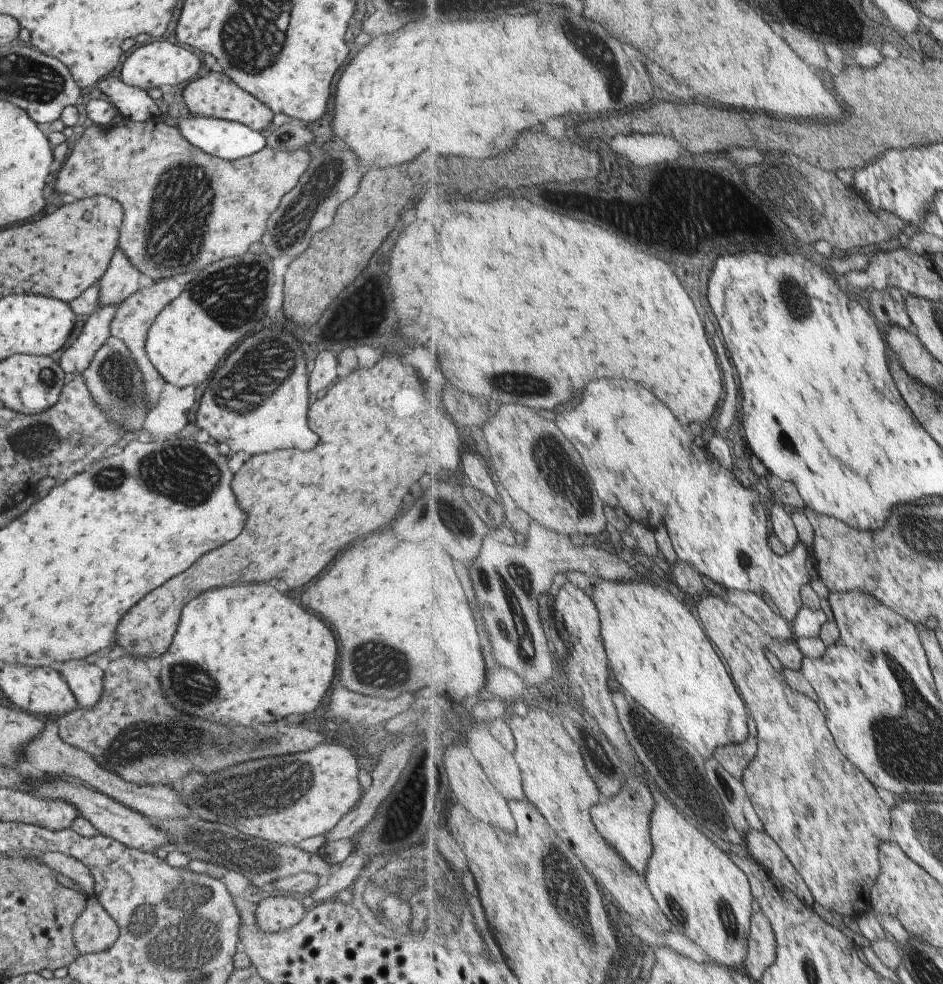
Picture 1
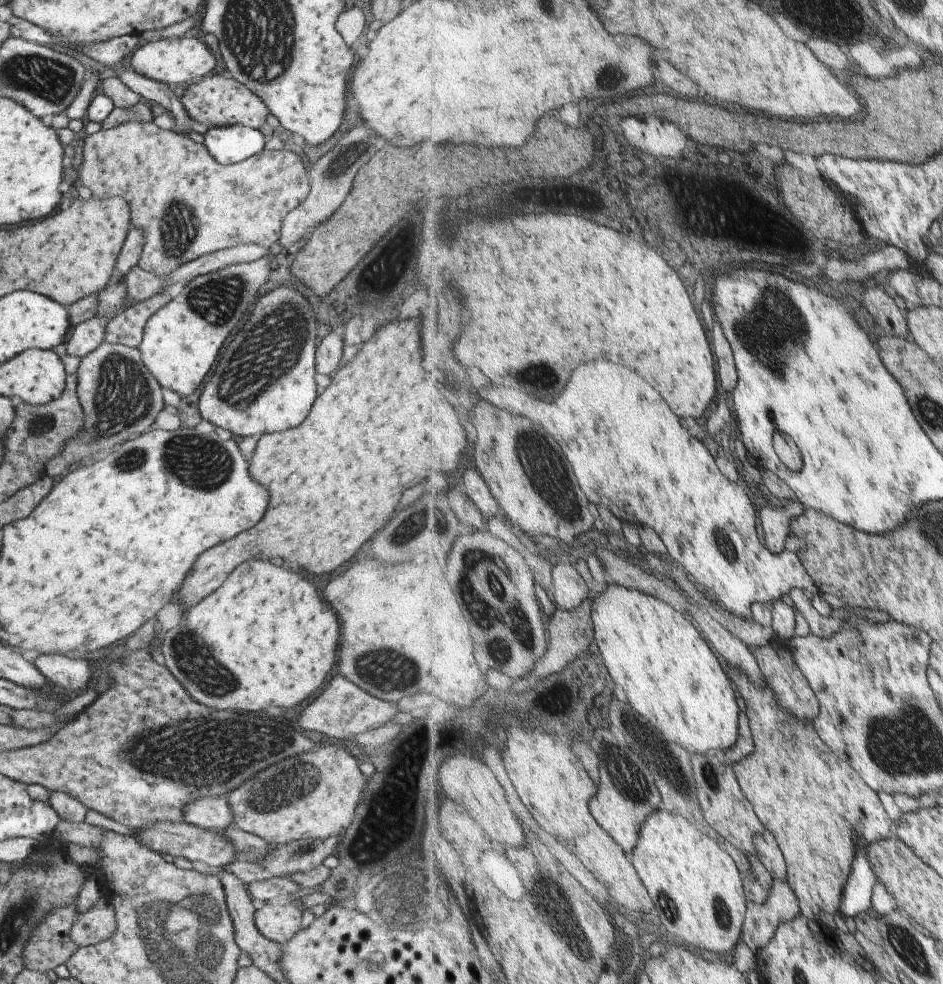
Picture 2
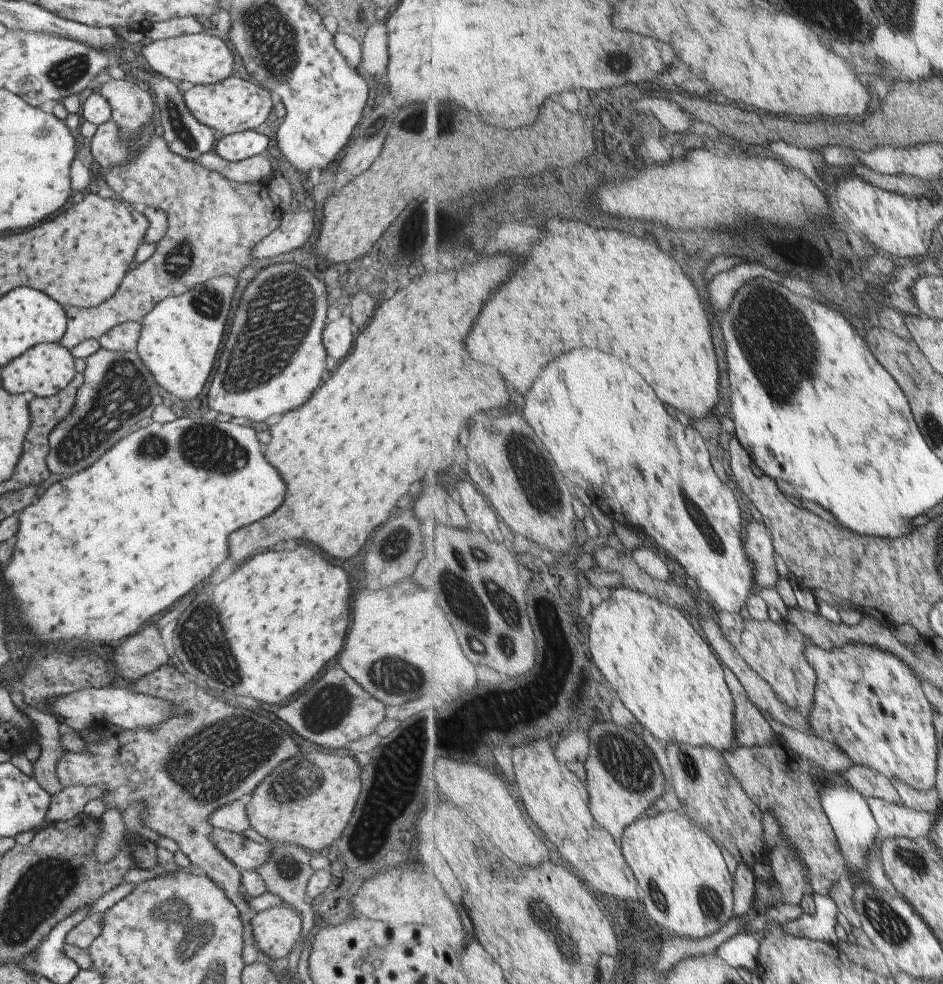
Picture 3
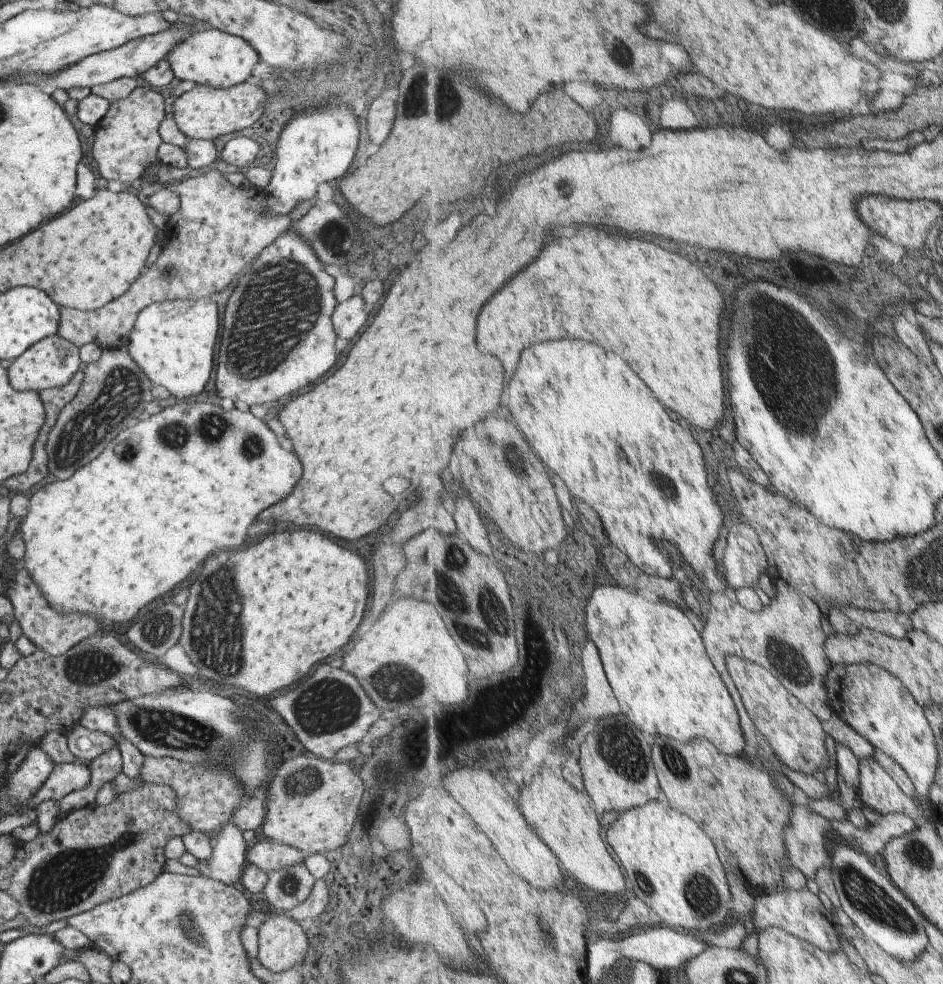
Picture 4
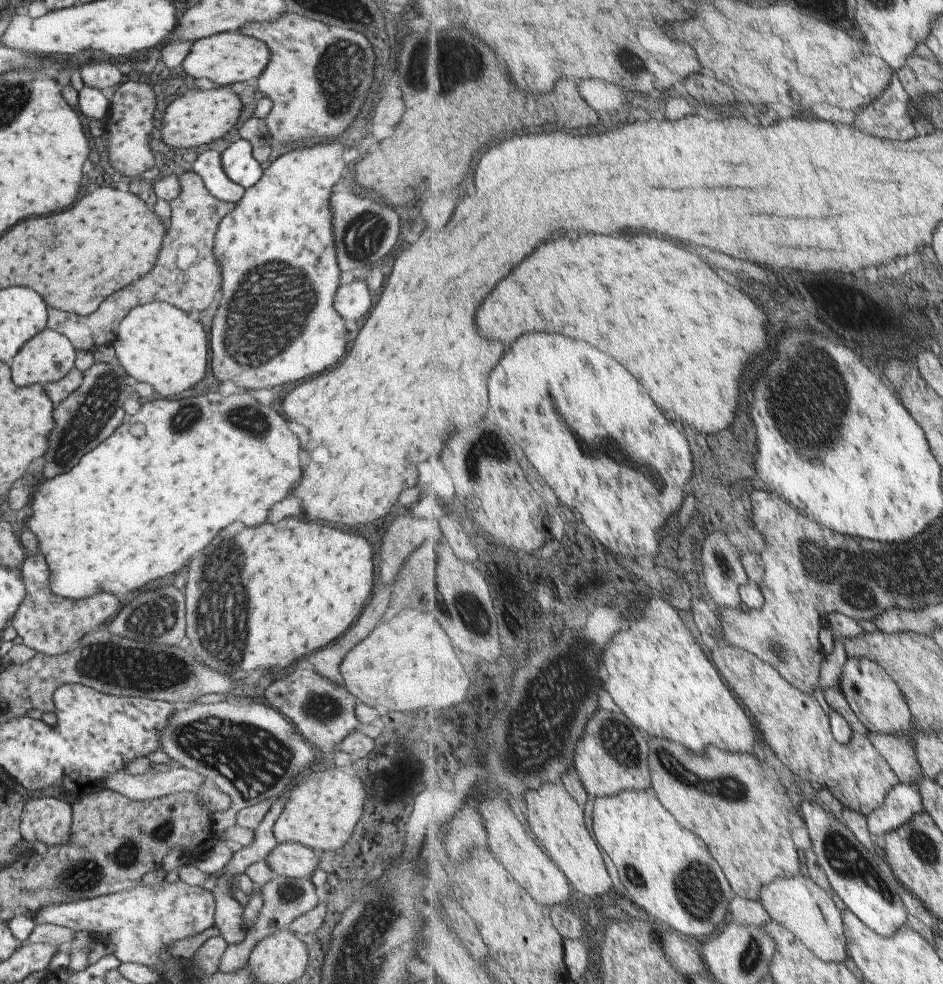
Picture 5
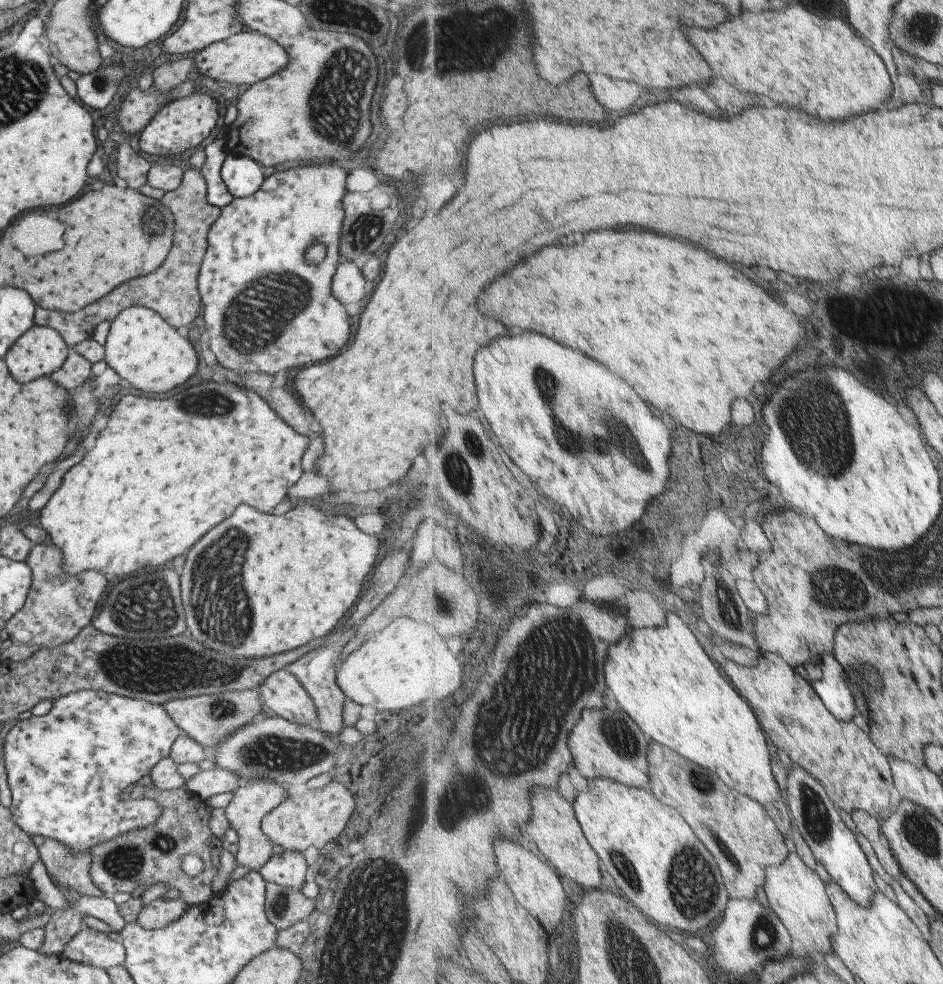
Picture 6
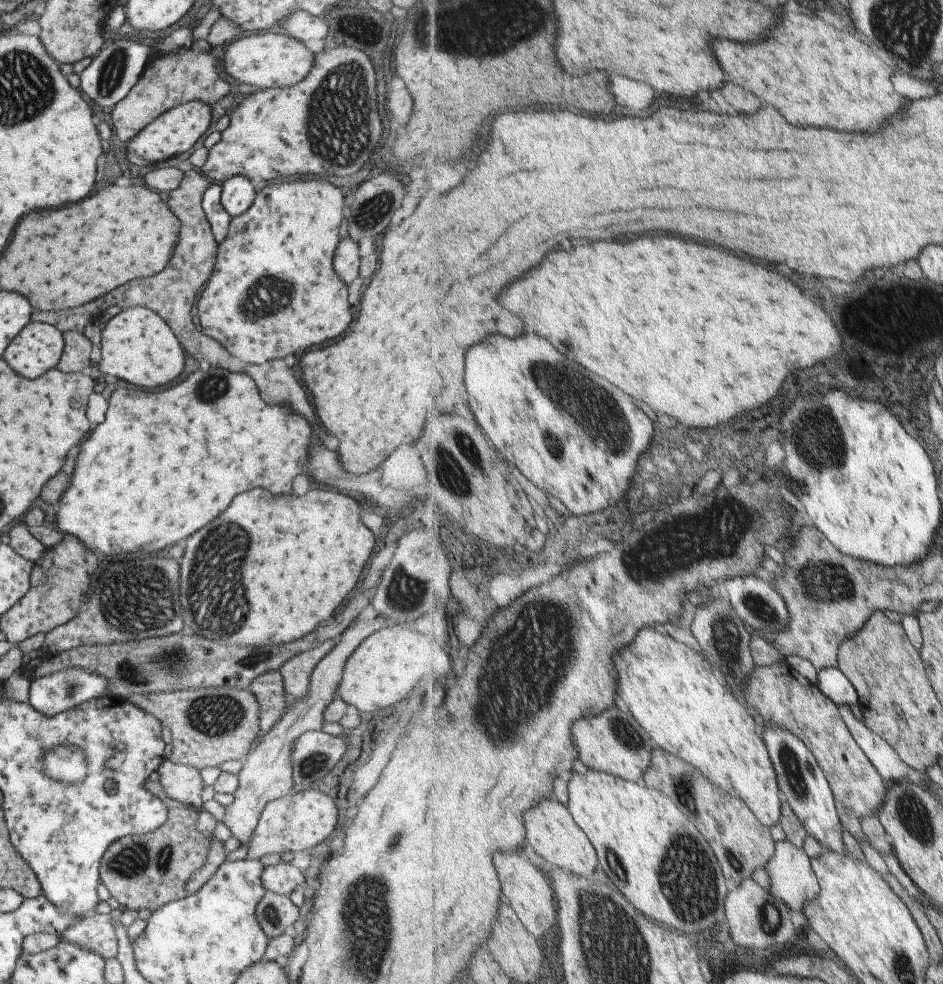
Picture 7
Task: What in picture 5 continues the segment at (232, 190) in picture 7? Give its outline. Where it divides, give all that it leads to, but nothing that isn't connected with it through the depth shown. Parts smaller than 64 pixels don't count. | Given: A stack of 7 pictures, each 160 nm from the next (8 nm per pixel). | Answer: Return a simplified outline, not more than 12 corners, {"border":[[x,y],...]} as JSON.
{"border":[[239,137],[220,151],[223,173],[243,190],[261,178],[251,144]]}

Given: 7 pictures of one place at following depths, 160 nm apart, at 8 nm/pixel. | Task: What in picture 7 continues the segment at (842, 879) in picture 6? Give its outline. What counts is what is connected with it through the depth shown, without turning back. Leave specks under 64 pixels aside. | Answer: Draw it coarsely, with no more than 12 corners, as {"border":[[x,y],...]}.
{"border":[[775,722],[763,738],[783,801],[823,849],[846,854],[815,754]]}

